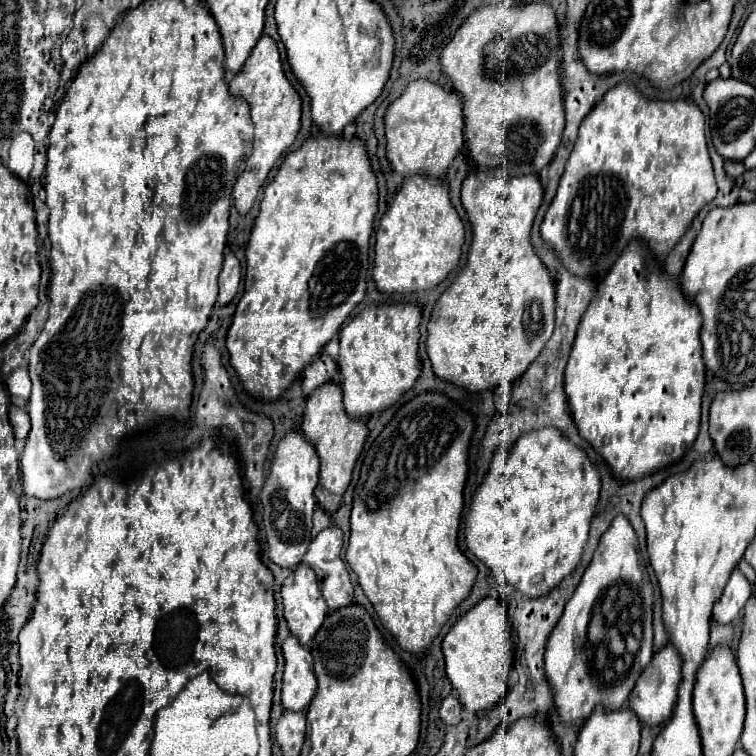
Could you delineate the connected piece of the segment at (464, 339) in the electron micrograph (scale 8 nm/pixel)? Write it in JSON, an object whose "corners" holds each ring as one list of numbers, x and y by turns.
{"corners":[[496,168,493,172,474,169,463,180,461,204,471,222,473,240,467,264,455,282,441,294,427,324,425,346,437,378,469,392,509,386,525,374,551,338,555,320,555,282,529,240,531,224,541,200,543,186,535,174,506,178,502,168]]}

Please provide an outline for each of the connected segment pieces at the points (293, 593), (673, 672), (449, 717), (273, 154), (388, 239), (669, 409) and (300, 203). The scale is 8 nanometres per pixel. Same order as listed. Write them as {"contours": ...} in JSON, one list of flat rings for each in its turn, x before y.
{"contours":[[[299,564,291,578,283,582,283,616,293,636,307,644,321,628,327,616,327,604,321,596,315,572,307,564]],[[667,644,653,656,653,660,643,670,635,688,629,694,629,708,635,712,635,716,641,720,641,724,659,726,669,720,669,716,673,714,673,704,677,698,679,682,681,682,681,656,673,648,673,644]],[[449,694,443,704,441,704,441,710,439,710,439,716,445,724,459,724,461,718,463,718,463,706,459,704,459,698,455,694]],[[261,36,257,46,253,48,251,56,247,58,241,74,233,76,229,82,229,92,235,98,243,98,249,102,251,120,255,124,255,138,253,138,253,152,247,158,245,170,237,176,233,184,233,202,239,214,247,214,257,200,259,190,263,188,271,168,281,158,281,154,295,142,301,126,301,98,297,90,289,84,283,74,283,66,279,60,277,44,271,36]],[[405,180,391,206,383,214,375,232,375,258,373,280,379,292,385,294,409,294,435,288,447,278,447,274,459,264,461,246,465,242,465,228,449,200,449,188,445,180]],[[633,240,623,254,619,256,619,260,613,264,613,268,609,270,609,274,601,280,601,284,597,286,597,294,591,300,577,336,575,336,575,344,571,348,571,356,565,368,565,392,569,398,569,408,575,420,575,426,579,430,579,434,603,456,603,460,609,464,613,476,625,482,633,482,639,478,645,478,653,472,659,472,675,462,679,462,687,450,693,446,697,434,699,434,699,420,701,420,701,396,703,396,703,386,705,386,705,364,701,358,701,342,699,342,699,330,701,330,701,314,697,312,695,304,689,304,685,300,685,296,681,296,681,288,679,284,669,278,667,274,663,274,659,270,659,266,651,260,651,254,647,252,647,248,639,242]],[[319,134,317,138,307,138,299,150,289,152,285,156,285,162,281,164,281,168,275,174,275,178,271,180,271,184,265,188,265,194,263,194,261,204,259,204,259,214,255,218,251,238,249,238,249,244,245,250,245,258,247,258,245,292,237,304,237,310,233,314,233,322,231,322,231,328,227,332,227,340,225,340,225,346,229,350,229,362,235,368,239,382,249,396,263,400,263,402,281,400,285,390,293,384,293,380,303,374,305,366,309,366,309,362,317,354,321,354,323,346,341,330,343,322,349,318,353,308,363,300,365,290,367,290,365,276,367,276,367,266,369,266,369,236,373,232,375,212,377,212,377,178,371,170,371,162,367,158,365,144,361,140,357,140,357,138,343,140,341,136,333,138,333,136]]]}

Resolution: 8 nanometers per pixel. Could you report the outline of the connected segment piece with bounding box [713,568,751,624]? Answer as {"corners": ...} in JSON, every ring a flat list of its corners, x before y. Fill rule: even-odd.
{"corners":[[735,568,721,592,721,598,715,602,713,606,713,618,719,624,729,624,733,622,739,612,743,610,743,606,747,604,747,600,751,598,751,584,747,582,747,578]]}

